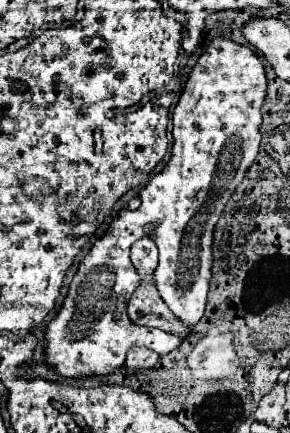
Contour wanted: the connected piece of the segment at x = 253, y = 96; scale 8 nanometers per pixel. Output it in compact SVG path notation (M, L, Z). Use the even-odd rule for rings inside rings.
M215 39L205 53L195 63L189 73L187 85L181 99L173 111L173 149L171 159L165 169L155 175L139 193L141 207L135 211L123 209L117 219L113 219L107 233L91 247L75 273L69 293L63 301L57 317L47 325L47 363L53 365L63 377L83 377L83 375L105 375L115 371L125 363L125 355L133 347L147 347L159 355L173 351L181 339L161 329L141 327L131 323L127 315L127 303L133 291L141 283L139 271L129 259L129 247L149 235L159 247L159 265L155 271L155 285L165 301L165 305L187 325L193 327L201 317L207 301L211 267L213 267L213 231L223 215L223 209L233 195L235 187L243 181L247 169L253 165L259 151L259 125L261 125L261 105L265 99L265 69L259 57L245 45L237 45L229 39Z

